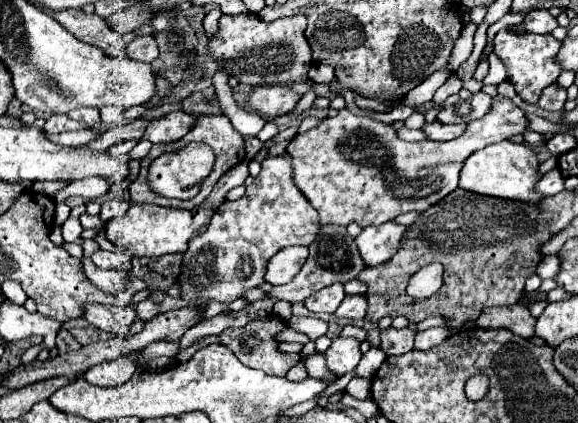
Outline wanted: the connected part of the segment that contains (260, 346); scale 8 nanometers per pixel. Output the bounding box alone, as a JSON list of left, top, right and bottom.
[177,313,299,377]

